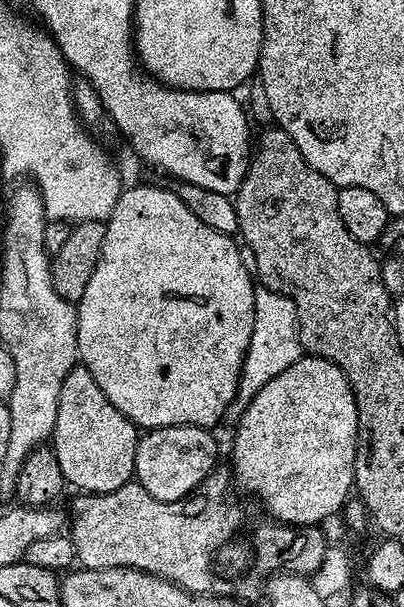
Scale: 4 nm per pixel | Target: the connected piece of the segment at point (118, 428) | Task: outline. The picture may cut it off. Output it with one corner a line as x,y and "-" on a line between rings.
75,364
68,376
64,376
64,384
60,384
60,404
56,408
56,424
52,435
52,449
56,460
60,460
60,472
64,472
67,483
71,487
75,486
75,491
87,494
116,492
116,488
134,478
139,437
139,427
125,418
114,407
112,400
104,396
104,392
100,392
100,384
92,380
92,372
88,372
81,364

